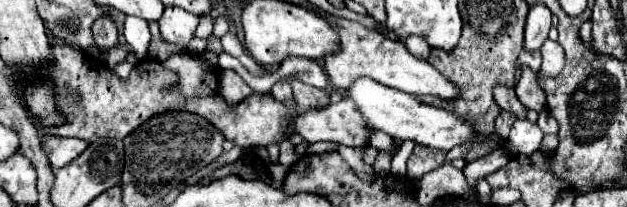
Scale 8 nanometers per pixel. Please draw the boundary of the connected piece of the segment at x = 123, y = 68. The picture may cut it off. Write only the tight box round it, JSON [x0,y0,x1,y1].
[114,53,138,78]

